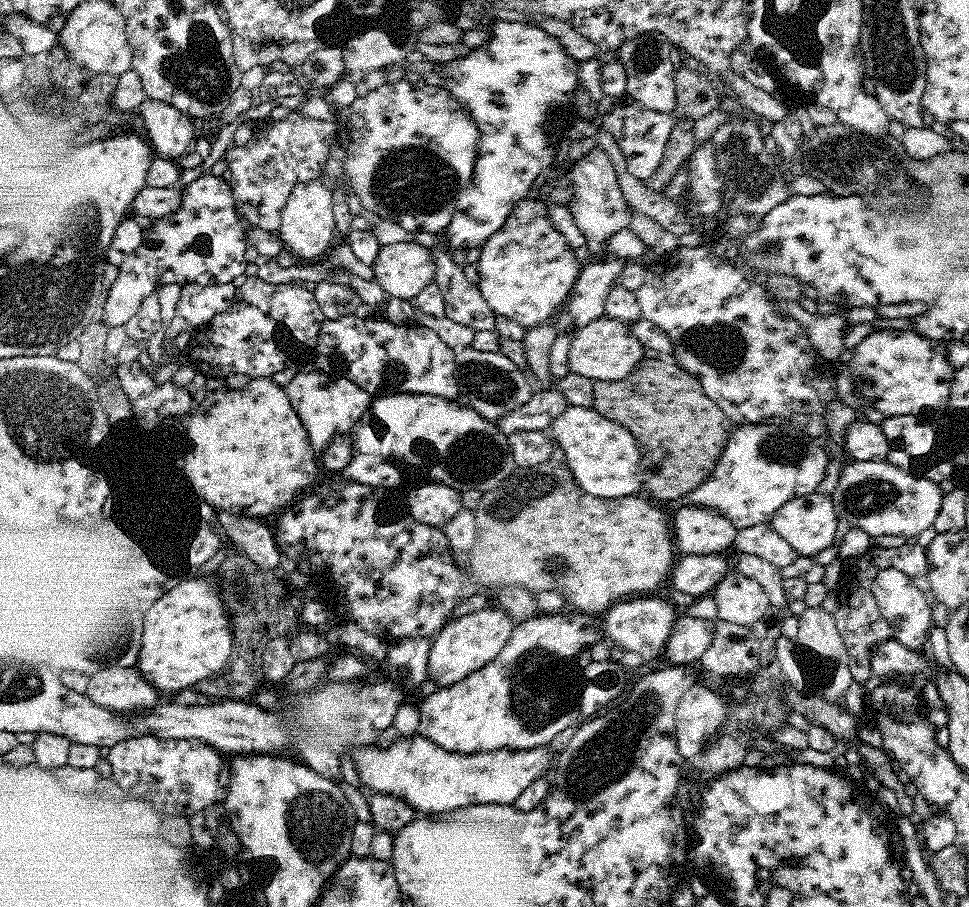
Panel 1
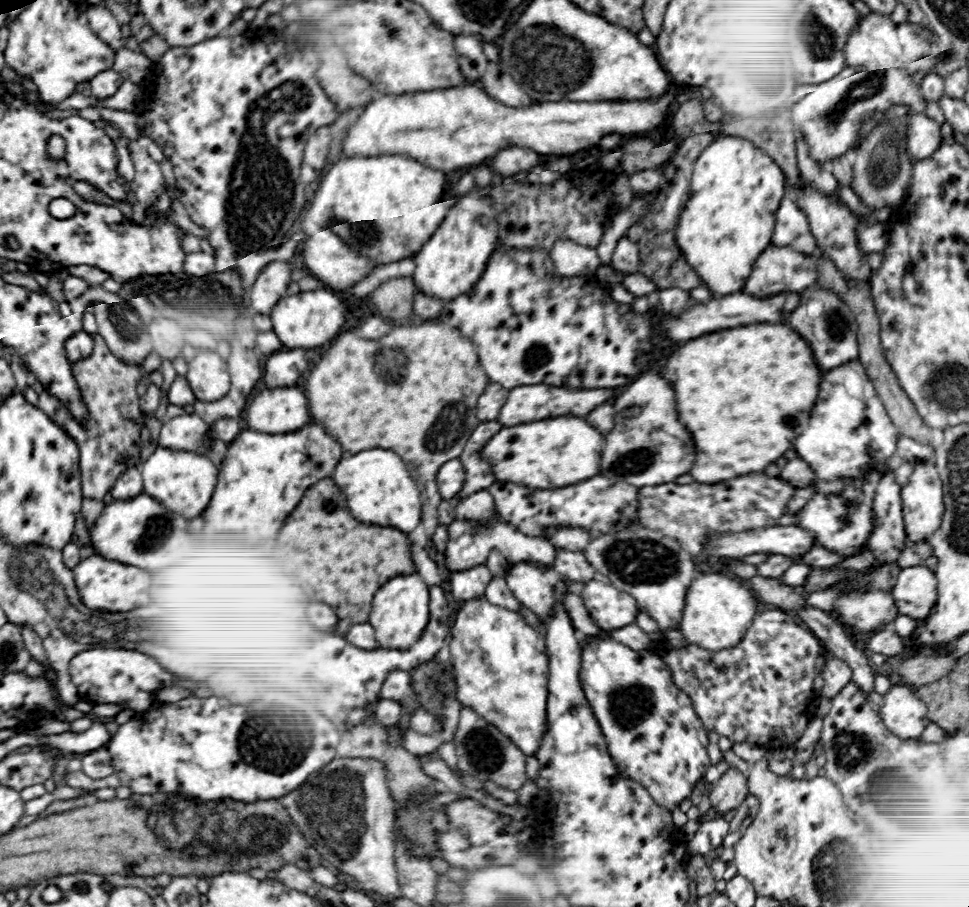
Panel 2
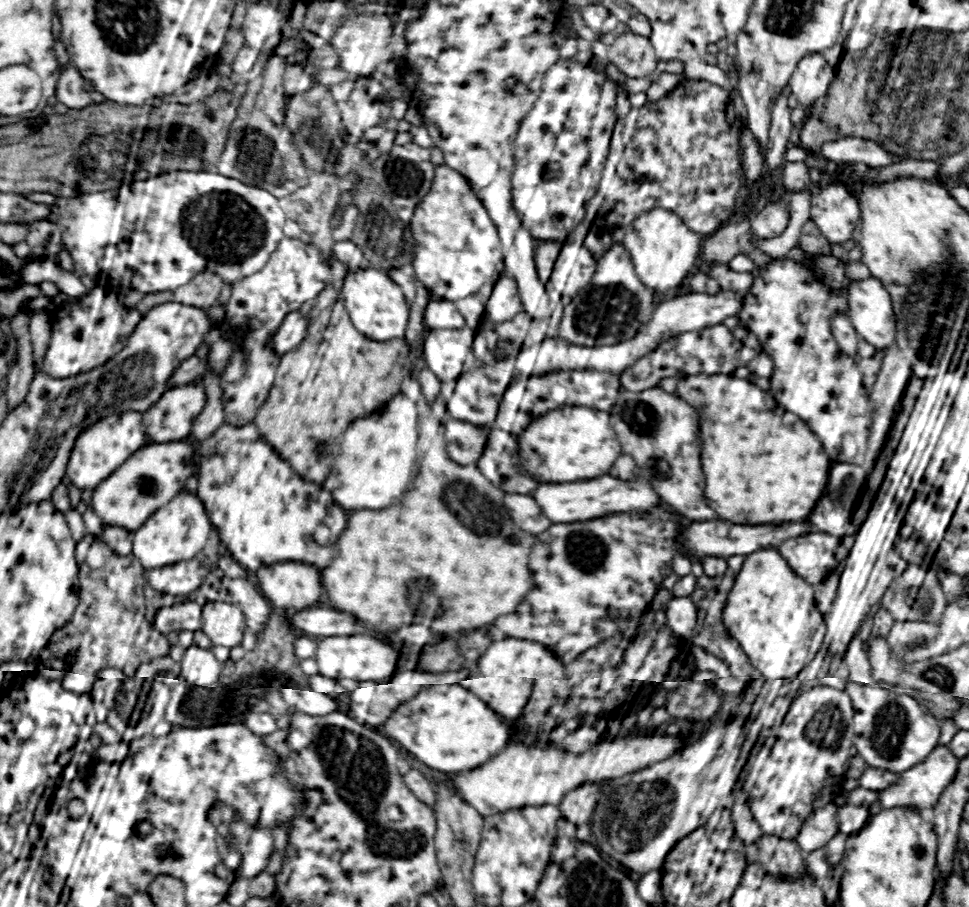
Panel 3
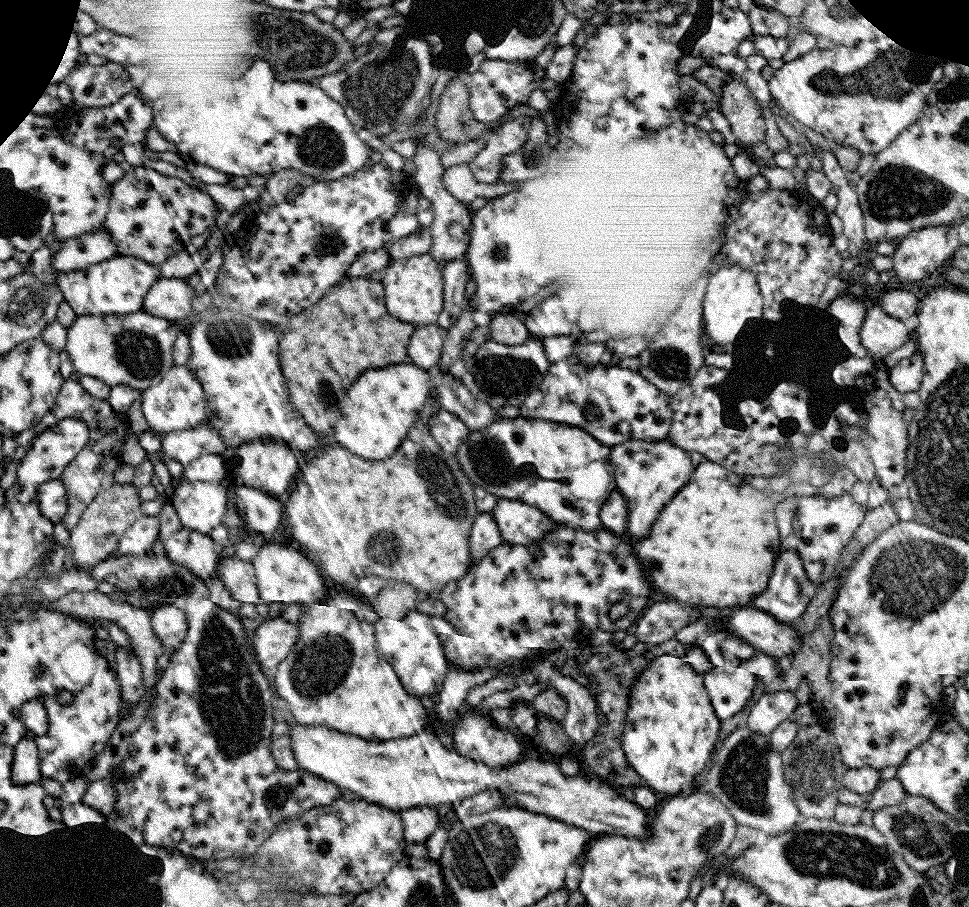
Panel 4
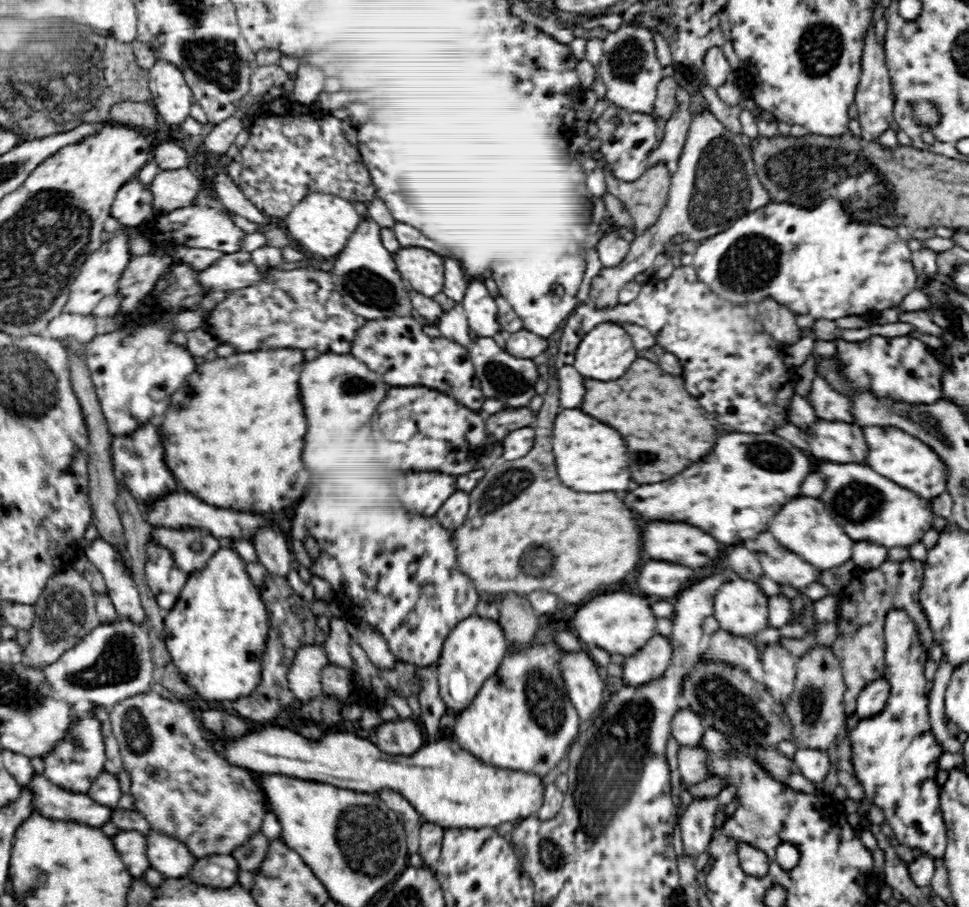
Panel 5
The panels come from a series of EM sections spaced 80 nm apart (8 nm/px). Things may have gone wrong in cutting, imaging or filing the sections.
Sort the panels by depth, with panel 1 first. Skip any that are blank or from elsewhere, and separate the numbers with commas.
1, 4, 5, 2, 3

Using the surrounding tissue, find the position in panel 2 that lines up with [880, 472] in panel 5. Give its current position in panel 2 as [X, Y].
[130, 570]

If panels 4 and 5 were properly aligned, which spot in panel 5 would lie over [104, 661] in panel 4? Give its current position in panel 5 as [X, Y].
[732, 809]

